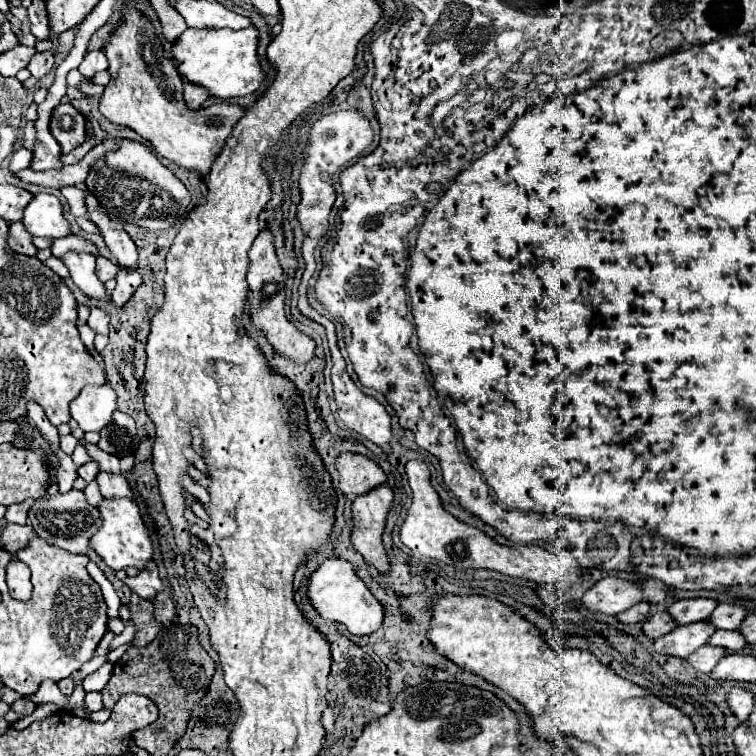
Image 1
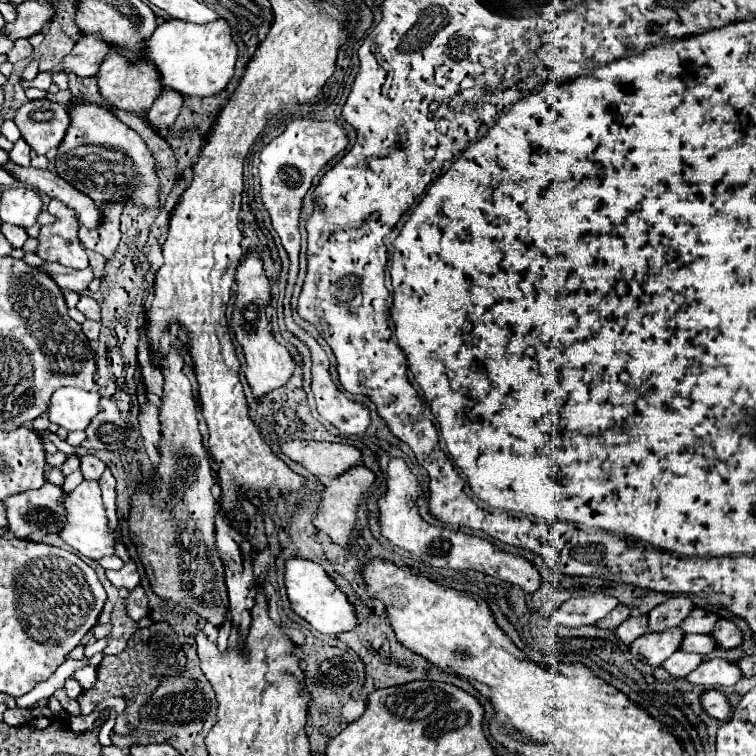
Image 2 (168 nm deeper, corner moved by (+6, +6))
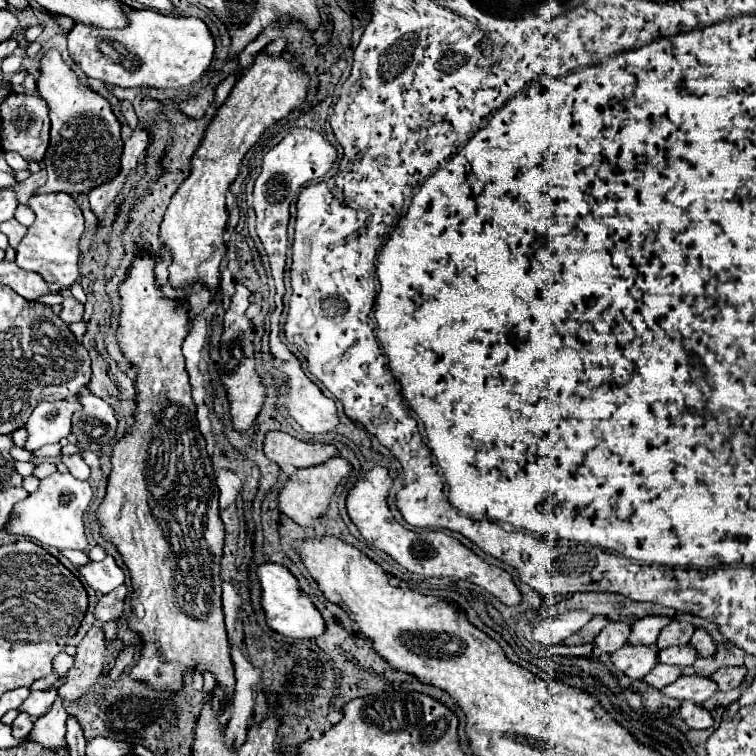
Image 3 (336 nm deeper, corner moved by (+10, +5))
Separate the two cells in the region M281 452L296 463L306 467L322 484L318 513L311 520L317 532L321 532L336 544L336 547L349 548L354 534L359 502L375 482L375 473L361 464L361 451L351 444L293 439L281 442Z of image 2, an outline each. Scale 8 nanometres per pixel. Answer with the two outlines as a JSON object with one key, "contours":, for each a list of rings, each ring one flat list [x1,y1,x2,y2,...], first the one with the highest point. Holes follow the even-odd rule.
{"contours":[[[293,439,281,442,281,452,306,467,322,483,361,464,361,451,351,444]],[[359,464,348,468,346,472,341,472,335,479,331,479,327,483,322,483,320,490,322,500,317,510,318,513,311,520,317,532,327,535,336,544,336,547,341,547,342,549,349,548,349,542,352,534,354,534,359,502,371,489,375,479,375,473,373,471,367,469,365,464]]]}

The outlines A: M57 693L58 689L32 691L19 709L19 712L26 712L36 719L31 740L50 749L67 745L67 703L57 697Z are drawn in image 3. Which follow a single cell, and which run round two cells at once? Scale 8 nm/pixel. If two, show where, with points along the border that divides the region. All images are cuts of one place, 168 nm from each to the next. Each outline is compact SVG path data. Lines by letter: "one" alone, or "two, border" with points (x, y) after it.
A: two, border (56, 696), (49, 710), (36, 719)

